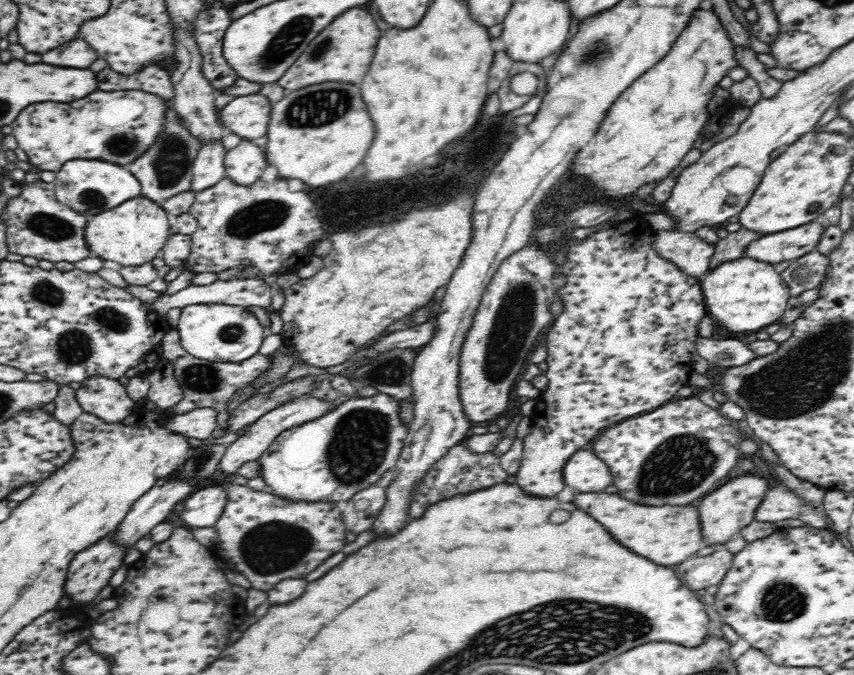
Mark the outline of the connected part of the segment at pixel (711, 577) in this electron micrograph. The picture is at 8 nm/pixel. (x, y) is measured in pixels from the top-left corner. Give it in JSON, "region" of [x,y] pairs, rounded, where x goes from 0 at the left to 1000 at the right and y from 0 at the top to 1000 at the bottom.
{"region":[[[843,810],[827,824],[813,824],[792,839],[792,850],[799,865],[816,877],[830,868],[842,868],[857,839],[861,821]]]}

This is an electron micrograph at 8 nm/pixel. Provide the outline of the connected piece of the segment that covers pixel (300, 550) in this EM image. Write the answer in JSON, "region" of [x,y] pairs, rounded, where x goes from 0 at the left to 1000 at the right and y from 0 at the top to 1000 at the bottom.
{"region":[[[272,717],[266,721],[266,745],[251,782],[256,793],[252,810],[254,825],[265,830],[268,840],[276,841],[281,850],[286,850],[293,859],[295,871],[310,876],[334,856],[356,856],[382,827],[398,818],[406,804],[406,784],[396,745],[340,741],[313,724],[294,724],[290,719]]]}

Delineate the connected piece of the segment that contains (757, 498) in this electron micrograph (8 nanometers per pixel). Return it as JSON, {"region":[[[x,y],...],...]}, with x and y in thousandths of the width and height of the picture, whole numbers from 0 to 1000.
{"region":[[[874,699],[862,705],[845,717],[820,741],[820,773],[822,773],[822,791],[829,806],[844,806],[859,797],[884,769],[885,757],[902,726],[899,710],[889,701]]]}

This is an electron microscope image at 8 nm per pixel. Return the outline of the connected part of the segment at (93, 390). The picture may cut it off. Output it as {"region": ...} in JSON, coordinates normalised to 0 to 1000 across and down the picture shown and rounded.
{"region":[[[103,559],[94,576],[89,578],[89,591],[98,612],[112,616],[126,630],[141,628],[141,625],[159,616],[164,603],[151,590],[145,570],[126,559]]]}

